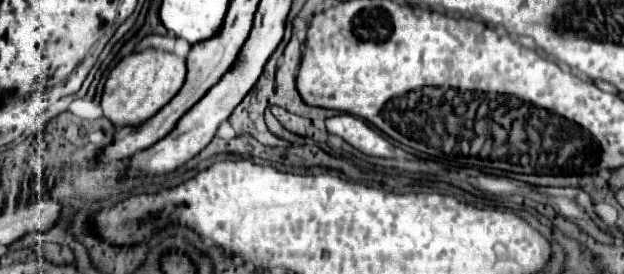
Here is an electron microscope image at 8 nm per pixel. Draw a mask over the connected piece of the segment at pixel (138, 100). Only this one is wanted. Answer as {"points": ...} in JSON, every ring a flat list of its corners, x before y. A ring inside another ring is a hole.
{"points":[[157,48,131,52,129,56,119,60,119,64,111,70,105,82,105,90,101,98,103,114,115,126,141,124,141,120,147,120,149,116,157,114,181,90,185,82,185,74,187,74,187,64,183,56]]}

